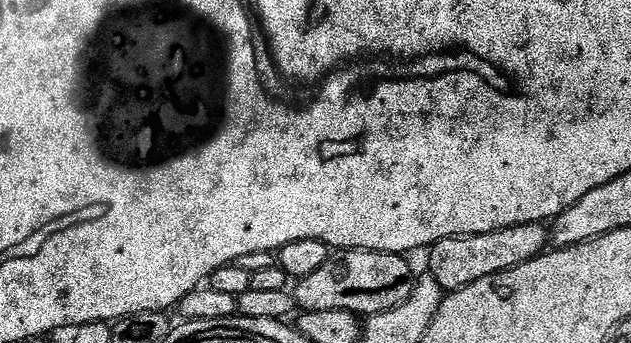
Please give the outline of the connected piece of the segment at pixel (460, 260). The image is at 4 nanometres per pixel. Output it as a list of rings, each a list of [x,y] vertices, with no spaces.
[[[541,222],[504,228],[496,233],[466,235],[463,238],[442,238],[429,247],[427,271],[446,292],[459,290],[484,276],[511,270],[538,257],[548,246],[548,230]]]

